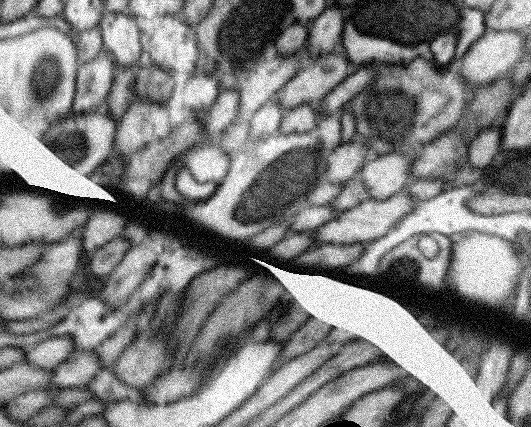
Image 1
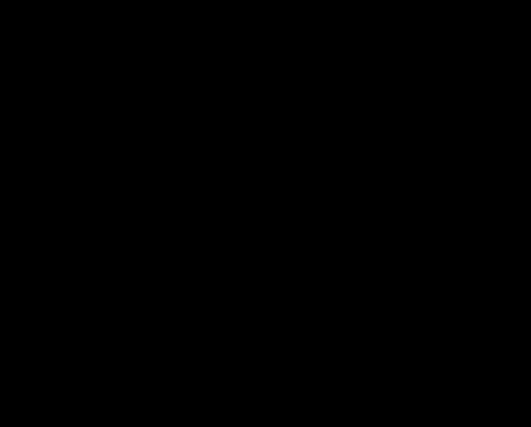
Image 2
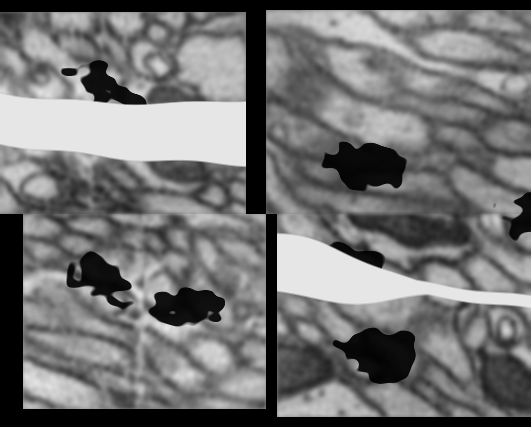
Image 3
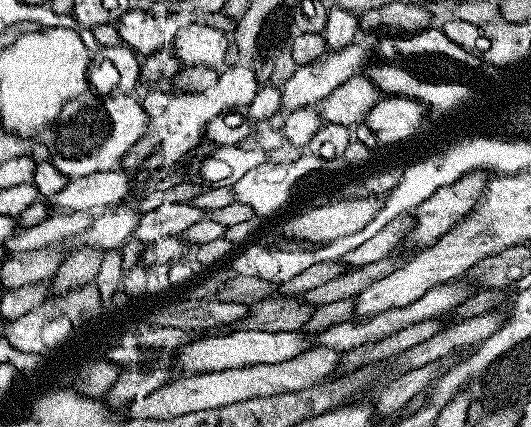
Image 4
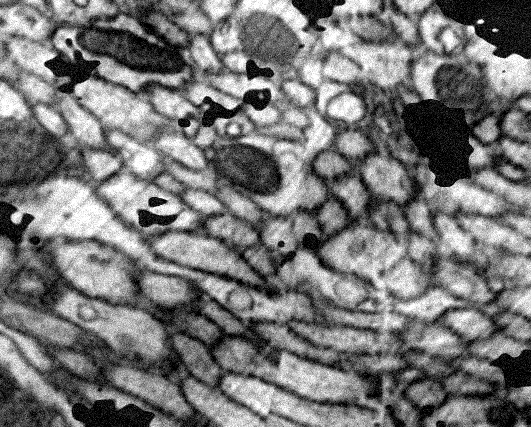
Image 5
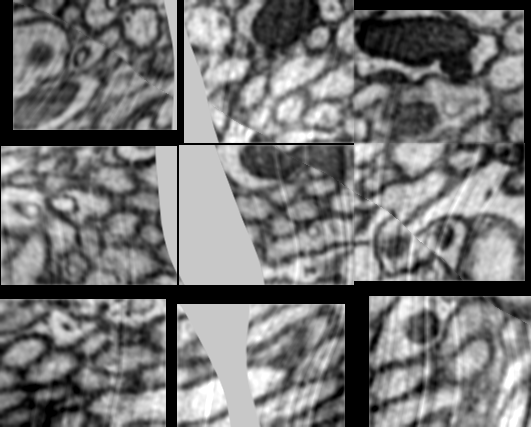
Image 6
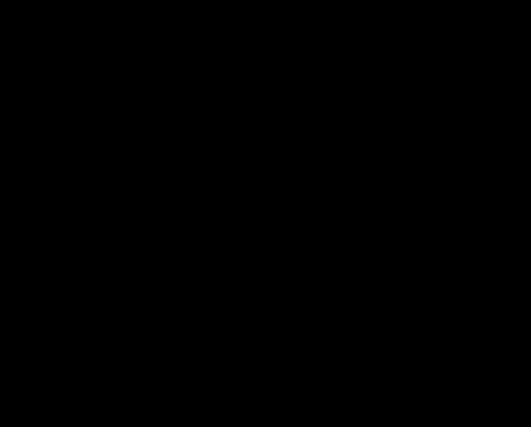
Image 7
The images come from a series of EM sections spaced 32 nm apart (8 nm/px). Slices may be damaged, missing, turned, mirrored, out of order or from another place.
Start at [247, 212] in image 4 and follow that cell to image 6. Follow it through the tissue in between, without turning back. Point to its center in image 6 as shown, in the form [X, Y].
[147, 203]

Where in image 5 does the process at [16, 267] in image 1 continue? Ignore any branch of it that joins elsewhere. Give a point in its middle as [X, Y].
[485, 231]

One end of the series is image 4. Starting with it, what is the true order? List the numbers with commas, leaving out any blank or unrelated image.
4, 3, 5, 6, 1

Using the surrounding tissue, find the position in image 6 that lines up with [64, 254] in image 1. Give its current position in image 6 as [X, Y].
[32, 254]

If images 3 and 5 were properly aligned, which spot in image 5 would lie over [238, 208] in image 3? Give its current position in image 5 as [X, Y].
[506, 143]

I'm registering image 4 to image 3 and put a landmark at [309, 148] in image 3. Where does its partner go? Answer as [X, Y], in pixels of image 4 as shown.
[481, 287]

